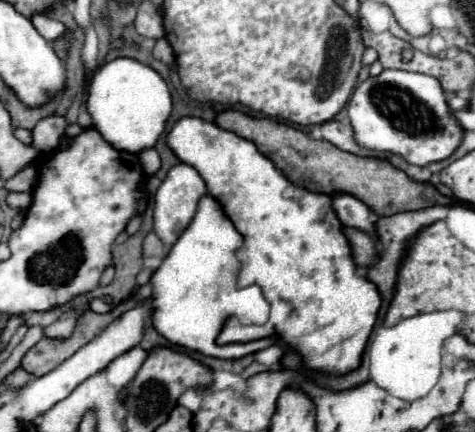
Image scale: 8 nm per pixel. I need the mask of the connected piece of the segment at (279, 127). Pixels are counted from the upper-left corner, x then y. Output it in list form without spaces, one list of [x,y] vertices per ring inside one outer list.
[[[224,111],[218,115],[216,123],[226,131],[232,131],[244,139],[254,141],[260,153],[270,157],[274,165],[282,169],[292,183],[314,193],[354,195],[360,201],[364,201],[378,217],[390,217],[402,211],[418,211],[432,205],[448,205],[448,197],[444,197],[434,185],[412,181],[404,171],[394,169],[388,161],[356,157],[352,153],[340,151],[328,141],[310,139],[306,133],[284,123],[248,117],[246,113],[240,111]]]

